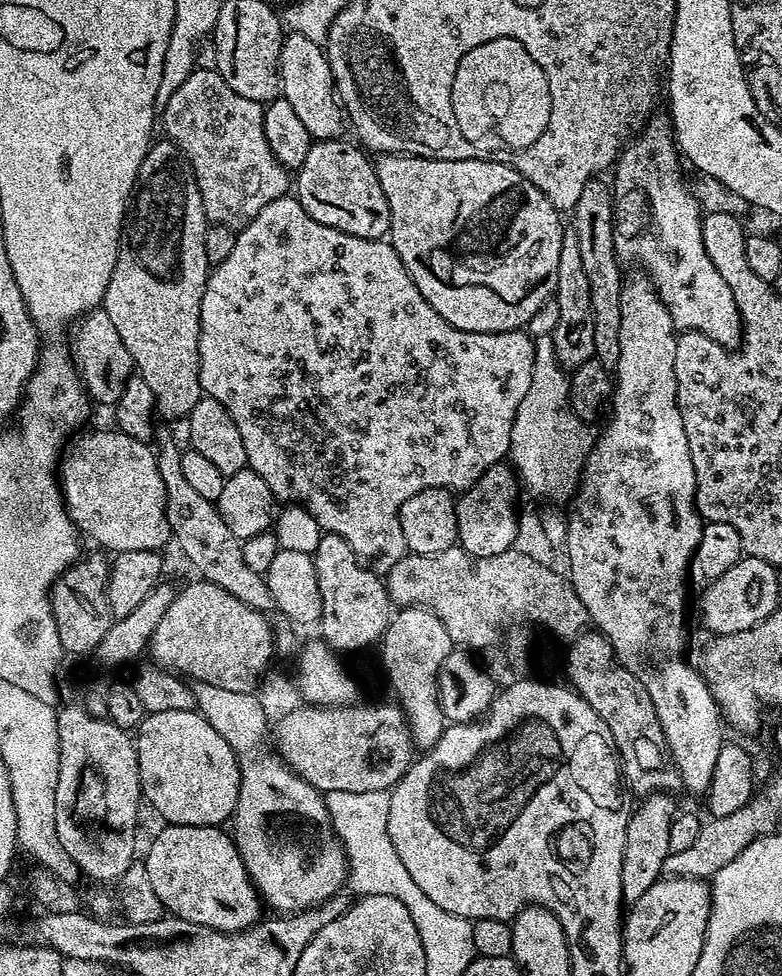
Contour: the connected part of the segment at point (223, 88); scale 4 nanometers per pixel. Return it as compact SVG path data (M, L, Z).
M200 66L193 70L170 94L170 102L162 105L163 135L175 144L180 155L188 162L198 190L202 194L202 206L206 218L212 224L221 224L233 230L244 228L270 202L289 195L290 172L274 158L270 150L270 142L266 142L264 129L264 104L259 100L242 98L221 78L219 72L208 66Z

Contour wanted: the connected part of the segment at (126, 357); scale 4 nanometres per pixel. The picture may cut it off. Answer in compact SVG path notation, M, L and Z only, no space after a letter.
M103 307L93 308L77 324L80 325L72 332L72 344L76 347L74 363L84 381L84 391L95 403L97 400L100 404L114 406L121 398L127 380L134 374L130 350L122 346L122 338L118 338L118 330L114 330L110 314L106 314Z

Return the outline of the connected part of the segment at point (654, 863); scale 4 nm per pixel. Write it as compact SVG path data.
M653 792L639 801L640 809L637 812L635 809L629 815L626 826L626 850L622 858L622 894L625 905L636 904L638 898L642 898L642 894L646 894L646 890L650 890L650 886L654 886L654 882L664 876L664 863L672 852L670 850L670 822L678 811L678 805L672 799L669 793Z

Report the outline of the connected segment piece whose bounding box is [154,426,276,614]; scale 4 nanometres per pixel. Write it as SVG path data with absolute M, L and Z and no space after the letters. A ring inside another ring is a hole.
M162 426L155 429L154 451L158 462L158 474L162 474L162 482L166 486L166 518L171 539L176 540L180 552L192 563L195 575L201 580L209 580L214 586L234 594L240 602L265 614L276 612L276 603L268 589L267 579L261 573L250 570L246 566L244 546L241 540L234 538L222 522L222 514L218 514L213 501L202 498L186 482L182 474L181 445L176 445L172 432Z

